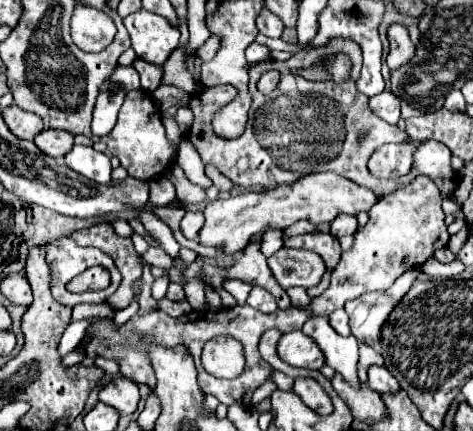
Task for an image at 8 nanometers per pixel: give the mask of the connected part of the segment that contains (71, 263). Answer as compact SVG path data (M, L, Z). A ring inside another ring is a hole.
M62 237L62 239L56 239L56 241L46 243L44 249L46 249L46 263L50 265L50 277L52 277L52 281L50 281L50 291L52 291L52 297L54 297L58 303L62 303L62 305L74 307L74 305L78 305L78 303L104 303L120 285L120 271L116 269L112 257L106 255L104 251L100 251L98 247L80 247L80 245L76 245L76 241L74 241L72 237ZM92 265L102 265L102 267L106 267L106 269L110 271L110 285L106 287L106 289L102 289L102 291L68 293L68 291L66 291L66 283L68 283L72 277L76 277L78 273L82 273L84 269L92 267Z

